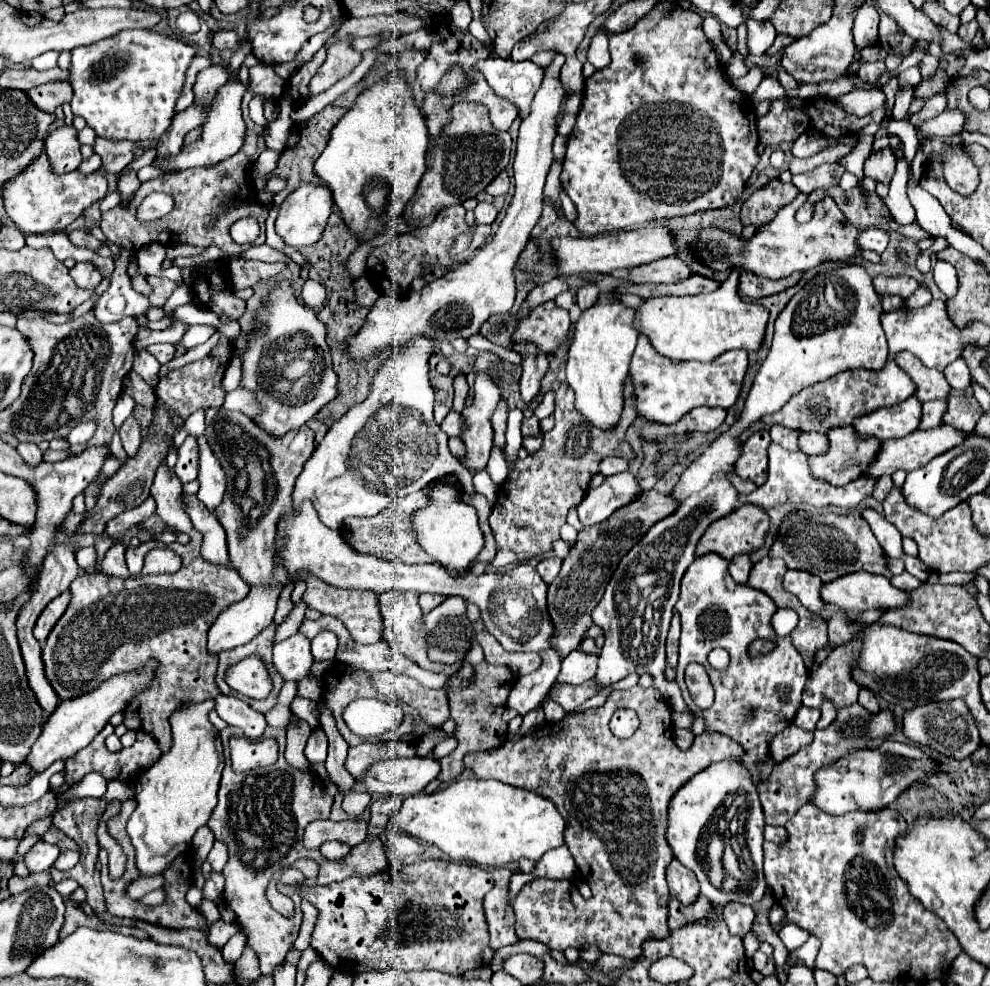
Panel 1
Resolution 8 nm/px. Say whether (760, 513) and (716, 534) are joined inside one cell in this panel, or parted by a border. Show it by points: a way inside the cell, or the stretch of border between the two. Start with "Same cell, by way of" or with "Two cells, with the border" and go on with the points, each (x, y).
Same cell, by way of (738, 531)

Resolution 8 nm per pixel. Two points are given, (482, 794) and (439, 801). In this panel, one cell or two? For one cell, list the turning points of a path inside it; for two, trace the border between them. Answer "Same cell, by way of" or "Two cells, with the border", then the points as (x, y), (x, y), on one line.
Same cell, by way of (461, 798)

